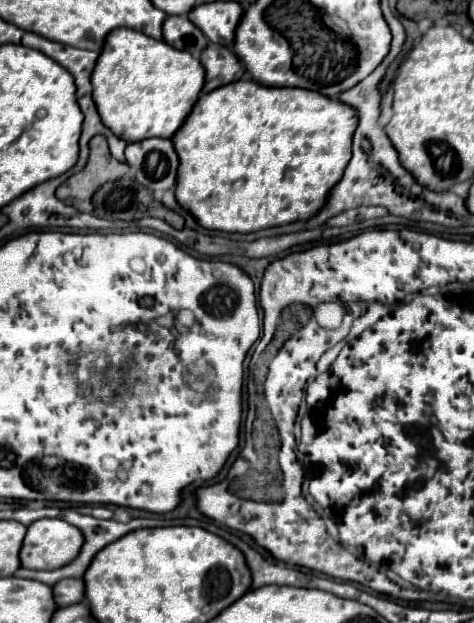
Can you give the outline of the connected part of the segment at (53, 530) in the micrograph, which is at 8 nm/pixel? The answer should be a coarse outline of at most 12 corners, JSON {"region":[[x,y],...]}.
{"region":[[62,519],[28,527],[22,567],[58,569],[84,545],[82,531]]}

